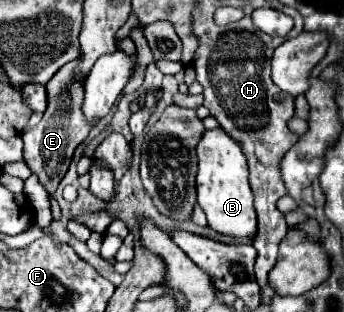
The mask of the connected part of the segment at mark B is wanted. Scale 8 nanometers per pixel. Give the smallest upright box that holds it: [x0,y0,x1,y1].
[197,128,257,238]

